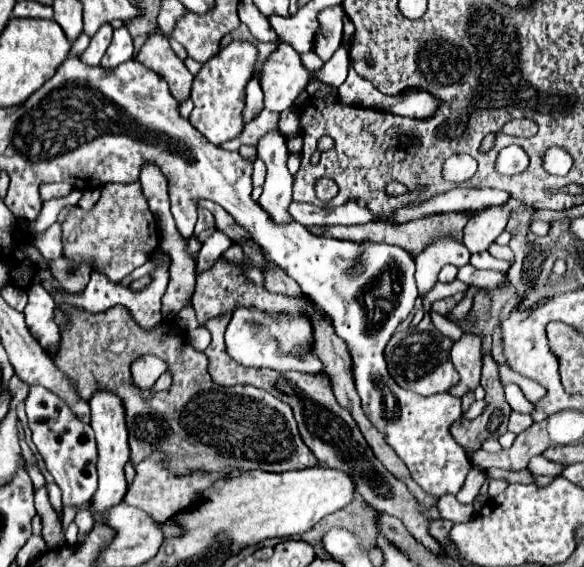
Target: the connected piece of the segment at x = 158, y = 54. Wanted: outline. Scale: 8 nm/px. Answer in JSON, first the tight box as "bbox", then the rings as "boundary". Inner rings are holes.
{"bbox":[139,34,193,104],"boundary":[[[161,34],[151,36],[145,46],[141,48],[139,62],[143,62],[147,68],[159,72],[165,76],[171,96],[181,104],[191,98],[191,84],[193,84],[193,74],[185,68],[185,64],[175,56],[175,52],[169,46],[169,40]]]}

